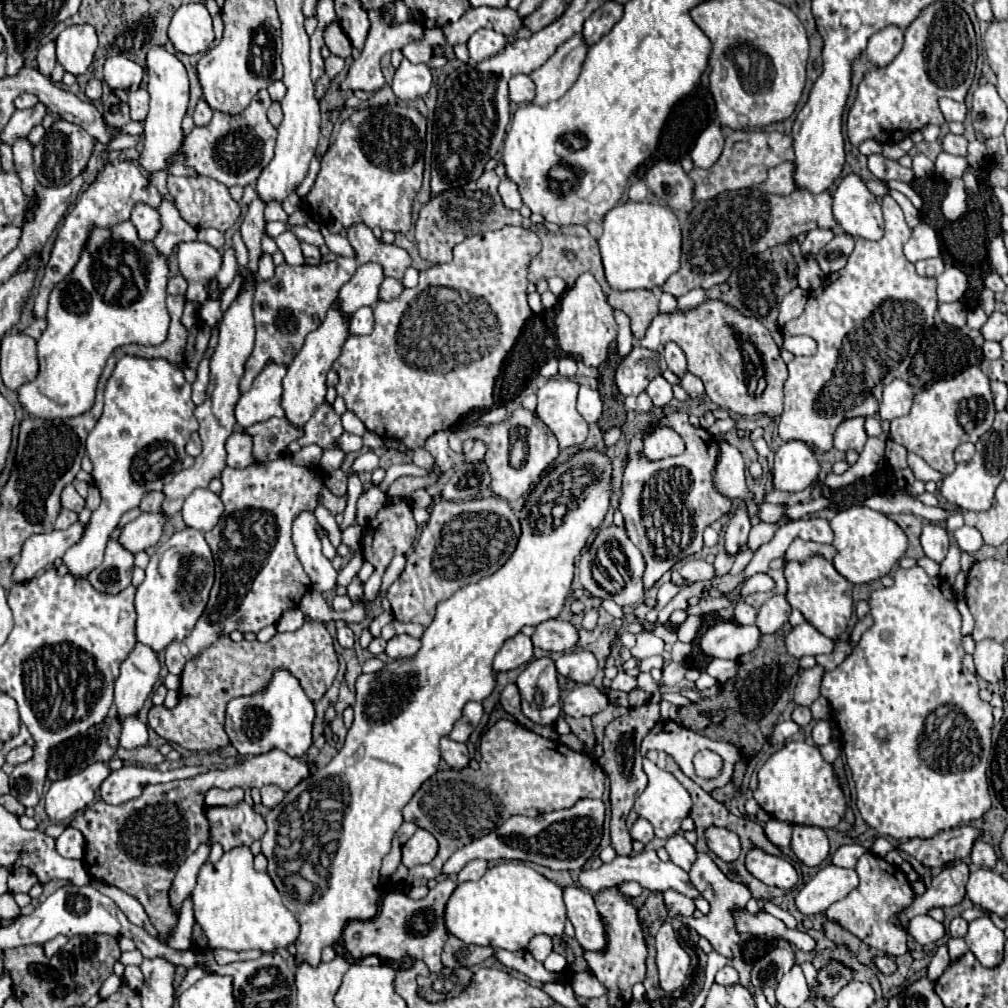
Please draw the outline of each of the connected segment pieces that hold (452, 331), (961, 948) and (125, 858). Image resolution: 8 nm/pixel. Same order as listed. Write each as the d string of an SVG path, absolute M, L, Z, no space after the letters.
M504 226L500 230L490 230L490 232L480 232L480 234L474 234L474 236L468 236L464 242L460 242L458 246L454 246L454 258L452 262L444 264L444 266L430 266L426 270L420 272L420 282L416 288L404 288L404 292L390 300L390 302L384 302L384 300L378 300L374 306L374 318L376 318L376 324L374 324L374 330L372 334L368 336L350 336L342 348L342 354L340 358L334 362L334 370L338 372L340 376L340 382L336 386L336 392L338 396L344 398L346 402L346 408L350 412L354 412L368 430L376 432L378 436L382 438L396 438L396 440L402 440L410 450L416 448L416 446L424 446L424 442L434 434L434 432L440 432L440 430L448 430L452 428L464 414L468 414L470 410L488 410L492 404L494 404L494 384L496 384L496 378L500 374L500 368L502 368L502 362L506 358L506 354L510 352L510 348L514 346L524 322L532 316L532 310L526 302L526 296L528 296L528 278L526 278L526 270L528 270L528 264L530 260L540 252L540 240L538 236L528 230L528 228L522 228L522 226Z
M950 938L946 946L948 946L948 954L950 954L952 962L956 962L958 958L962 958L968 952L968 946L966 946L966 942L962 938Z
M270 750L268 754L248 758L244 764L236 764L226 770L214 770L188 780L146 786L140 798L134 798L120 806L102 804L102 800L92 802L72 818L70 826L78 828L88 842L88 864L84 866L90 872L90 878L102 880L136 896L146 908L152 926L158 930L158 936L162 938L178 922L178 914L170 906L168 898L178 866L182 866L184 860L200 844L210 844L210 830L208 822L204 820L204 792L212 786L240 786L244 790L250 790L262 788L266 784L276 784L284 792L288 792L308 776L308 762L290 758L282 750Z

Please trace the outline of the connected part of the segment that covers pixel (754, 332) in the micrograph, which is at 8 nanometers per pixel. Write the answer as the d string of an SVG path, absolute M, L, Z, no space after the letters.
M704 300L688 312L660 312L640 344L654 352L664 352L666 342L676 342L688 356L688 368L704 386L706 396L720 408L742 416L764 414L768 418L782 414L784 382L788 378L786 364L776 342L760 320L742 316L736 308L722 300Z

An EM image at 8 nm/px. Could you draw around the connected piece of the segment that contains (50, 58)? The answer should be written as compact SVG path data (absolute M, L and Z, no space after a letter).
M48 40L48 42L38 50L38 70L40 70L44 76L50 76L54 64L56 64L56 48L54 48L54 42Z

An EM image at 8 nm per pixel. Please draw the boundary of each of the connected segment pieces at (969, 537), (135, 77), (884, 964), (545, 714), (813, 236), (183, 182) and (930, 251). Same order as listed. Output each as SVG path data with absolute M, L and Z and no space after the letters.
M962 526L962 528L958 528L958 530L954 532L954 538L956 538L960 550L964 550L964 552L968 552L968 554L974 554L974 552L982 546L982 536L980 536L980 532L978 532L976 528L972 528L972 526Z
M112 56L104 64L104 82L110 88L132 88L144 78L144 68L124 56Z
M876 956L876 958L872 958L872 964L882 974L894 974L896 972L896 964L894 964L894 960L890 956Z
M534 658L516 680L522 696L522 712L538 724L554 724L560 714L560 688L554 660Z
M814 228L814 230L810 230L808 234L806 234L806 238L804 238L804 242L802 242L802 252L810 252L810 254L814 254L814 252L818 252L822 246L826 246L830 240L834 238L834 232L832 230L828 230L828 228Z
M168 176L168 194L172 196L180 216L196 230L202 228L216 228L220 232L226 232L234 226L234 222L240 216L240 204L230 198L230 192L224 184L218 184L216 180L204 178L204 176Z
M918 222L918 226L912 230L910 240L904 244L904 254L910 262L940 256L940 244L940 239L930 224Z

